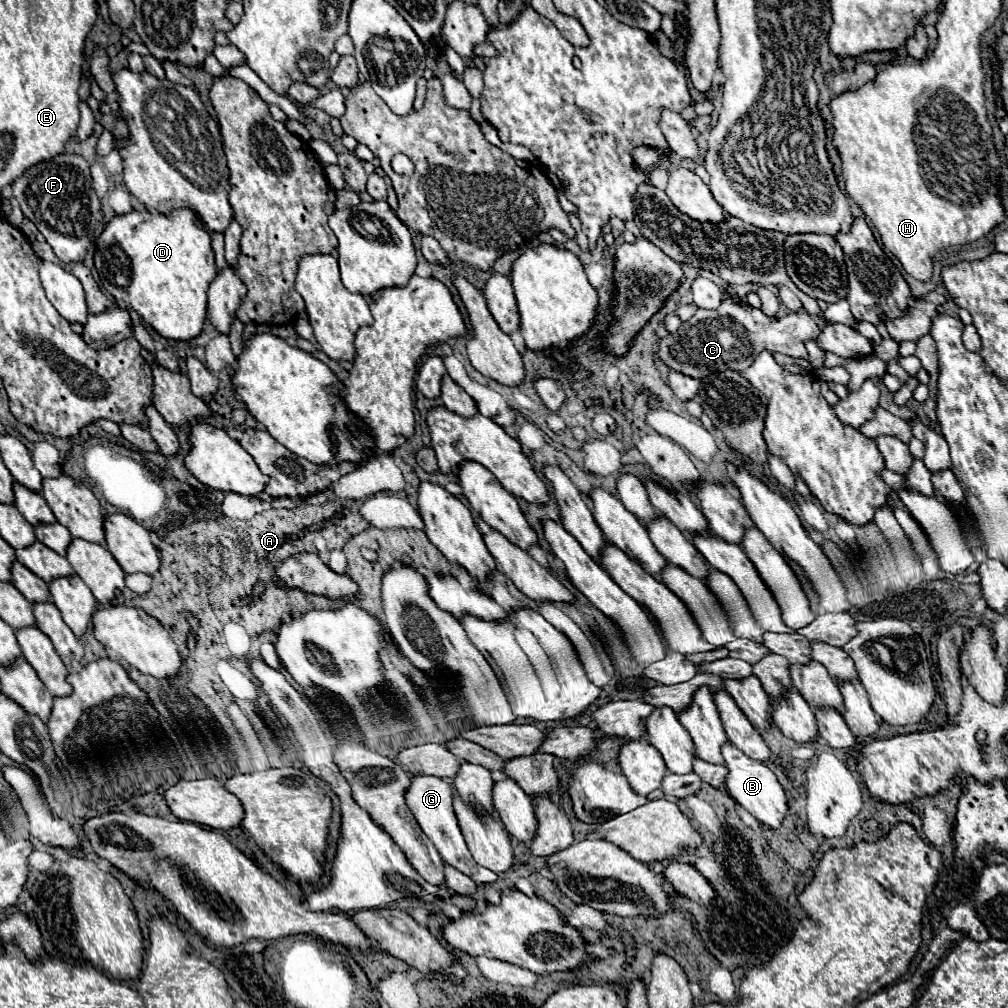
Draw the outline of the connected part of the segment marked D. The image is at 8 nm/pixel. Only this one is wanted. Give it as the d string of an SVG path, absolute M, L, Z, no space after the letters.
M180 208L172 214L144 210L114 216L96 240L94 264L104 288L116 298L116 302L134 308L138 316L160 336L170 340L192 340L202 332L206 320L206 292L218 270L214 264L210 234L198 224L192 210Z

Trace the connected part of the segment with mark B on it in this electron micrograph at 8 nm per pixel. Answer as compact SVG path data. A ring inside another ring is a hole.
M730 742L724 744L722 756L724 756L726 768L728 768L728 776L726 776L726 790L728 790L728 794L742 808L746 808L760 824L764 824L768 828L780 828L784 816L788 814L788 802L786 802L784 788L780 786L776 774L764 762L748 758L744 752L740 752Z

